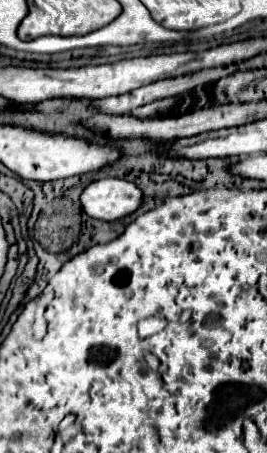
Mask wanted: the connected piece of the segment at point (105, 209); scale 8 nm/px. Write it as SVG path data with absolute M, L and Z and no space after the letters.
M98 179L92 181L80 195L82 209L88 217L102 221L116 221L140 207L142 193L134 183L124 179Z

